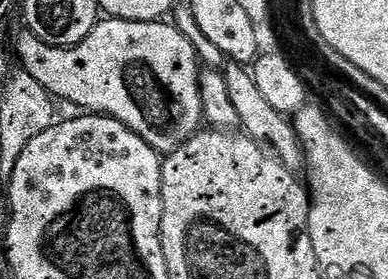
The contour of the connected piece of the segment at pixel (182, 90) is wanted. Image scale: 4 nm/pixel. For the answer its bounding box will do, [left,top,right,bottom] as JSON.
[16,17,204,153]

